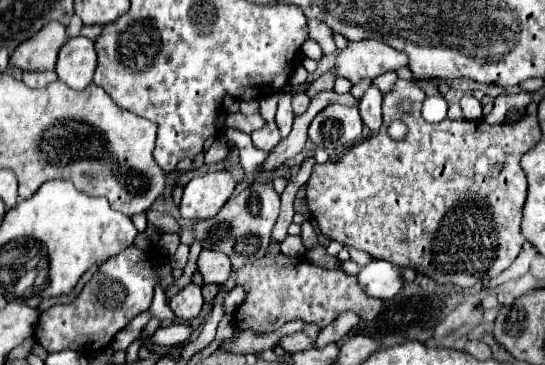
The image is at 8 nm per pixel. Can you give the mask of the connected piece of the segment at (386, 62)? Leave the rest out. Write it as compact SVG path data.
M361 40L351 42L349 48L339 52L335 62L337 74L357 84L359 80L373 80L385 72L397 72L407 66L407 56L399 50L379 42L379 40Z

